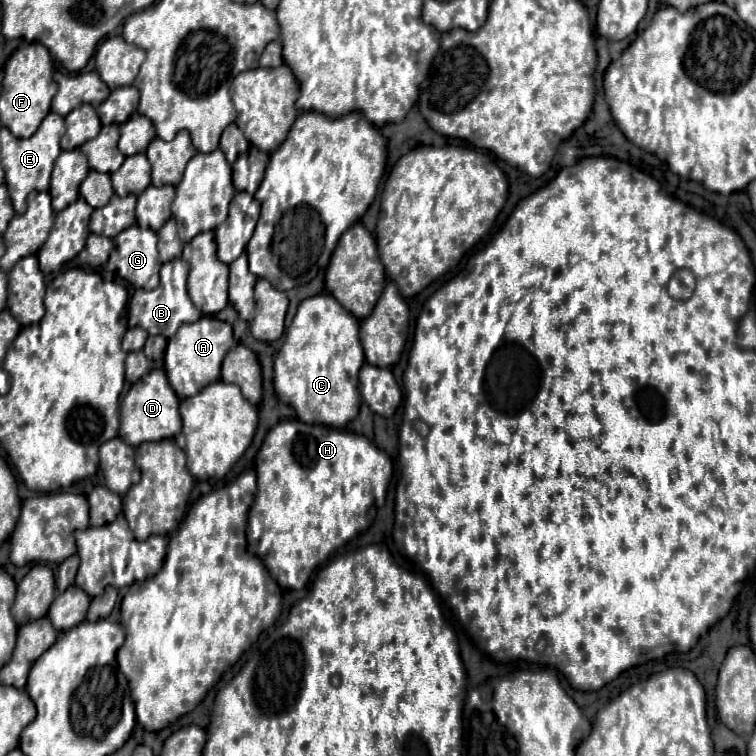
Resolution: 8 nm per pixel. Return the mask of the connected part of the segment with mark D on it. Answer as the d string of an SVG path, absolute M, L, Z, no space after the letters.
M154 369L144 379L136 381L128 395L122 399L120 405L120 433L118 437L124 439L124 443L138 447L146 441L160 441L160 439L172 439L176 433L180 433L180 413L178 413L178 397L172 391L168 377L162 369Z

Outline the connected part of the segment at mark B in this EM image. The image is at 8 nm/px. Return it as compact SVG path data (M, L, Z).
M174 259L172 263L164 263L160 269L160 285L152 291L146 289L136 289L130 305L128 305L128 313L130 313L130 327L142 327L146 329L150 335L164 335L164 337L172 337L180 325L184 323L194 323L202 317L202 311L198 307L194 307L194 303L188 299L188 289L184 279L188 277L189 266L184 263L184 259Z

